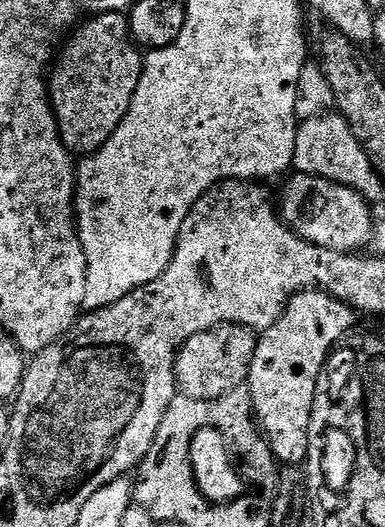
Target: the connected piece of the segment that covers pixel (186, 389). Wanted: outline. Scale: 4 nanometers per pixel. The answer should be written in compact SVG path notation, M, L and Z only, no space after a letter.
M221 325L209 328L182 343L175 357L175 385L178 393L187 398L213 400L244 385L256 341L256 331L247 326Z

